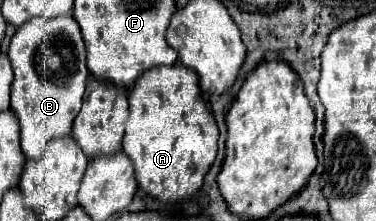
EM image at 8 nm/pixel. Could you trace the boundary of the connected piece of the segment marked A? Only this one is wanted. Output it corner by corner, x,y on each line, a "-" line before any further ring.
183,65
157,67
143,73
129,91
129,119
123,151
133,161
137,183
161,201
191,197
203,183
217,155
219,129
197,85
197,73

